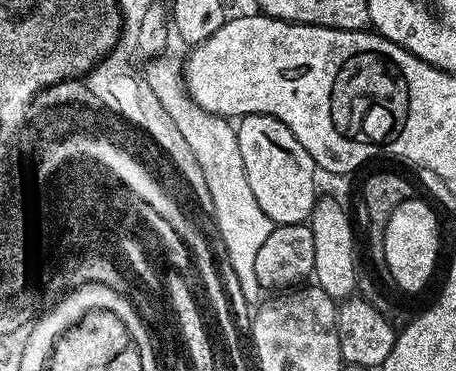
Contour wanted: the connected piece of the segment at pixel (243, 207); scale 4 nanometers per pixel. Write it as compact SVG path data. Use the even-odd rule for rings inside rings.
M154 59L148 65L149 72L144 73L145 80L151 90L155 90L155 98L163 102L163 110L171 114L175 127L183 133L187 146L191 146L196 160L199 161L203 178L207 178L207 191L211 193L211 215L217 223L216 235L227 250L227 260L231 262L231 270L235 270L235 278L239 278L239 286L246 301L253 302L253 299L257 295L261 296L263 292L255 278L255 258L275 226L271 218L263 214L259 202L255 202L255 194L251 194L247 170L243 170L243 154L239 154L236 127L226 117L216 116L199 107L189 97L189 89L185 87L182 61L167 59Z

